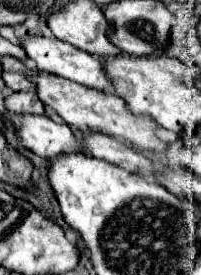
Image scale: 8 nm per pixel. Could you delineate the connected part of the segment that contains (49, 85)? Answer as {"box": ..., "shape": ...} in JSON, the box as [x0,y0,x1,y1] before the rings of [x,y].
{"box":[32,74,168,152],"shape":[[[38,74],[32,76],[32,82],[38,86],[38,98],[50,106],[54,112],[58,112],[62,116],[62,120],[80,132],[102,132],[114,138],[122,138],[126,142],[130,142],[134,148],[138,150],[148,150],[148,152],[166,152],[168,142],[162,142],[156,136],[156,124],[154,120],[150,120],[148,116],[134,116],[126,102],[112,94],[112,92],[96,92],[92,88],[86,88],[82,84],[76,84],[72,80],[66,78],[58,78],[52,74]]]}

